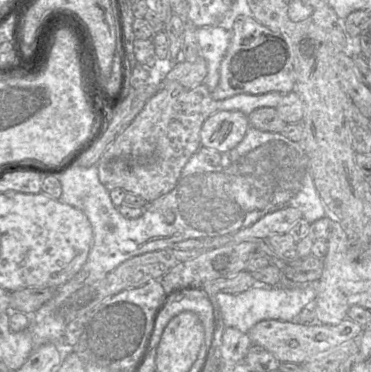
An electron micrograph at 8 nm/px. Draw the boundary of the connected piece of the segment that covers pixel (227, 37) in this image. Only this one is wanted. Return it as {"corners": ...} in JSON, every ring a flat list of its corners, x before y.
{"corners":[[220,25,199,27,196,30,196,38,200,56,205,59,208,68,204,84,213,91,220,81,220,64,230,45,232,30]]}

